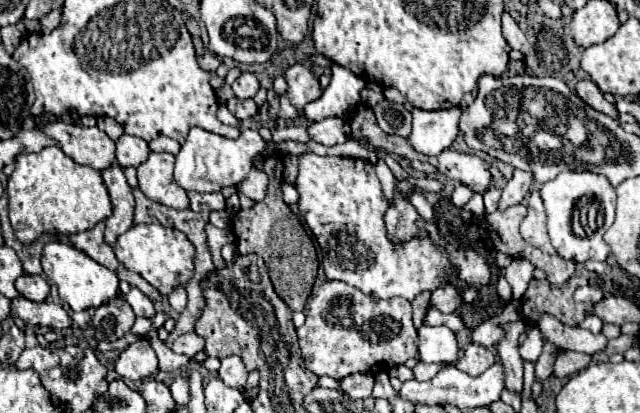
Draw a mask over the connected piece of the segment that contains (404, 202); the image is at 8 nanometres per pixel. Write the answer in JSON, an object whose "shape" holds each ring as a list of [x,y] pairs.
{"shape":[[[395,190],[391,208],[385,212],[385,226],[389,228],[391,240],[405,240],[405,236],[417,236],[417,232],[425,232],[433,236],[433,240],[441,238],[437,226],[421,218],[415,206],[407,200],[407,194],[399,190]]]}

